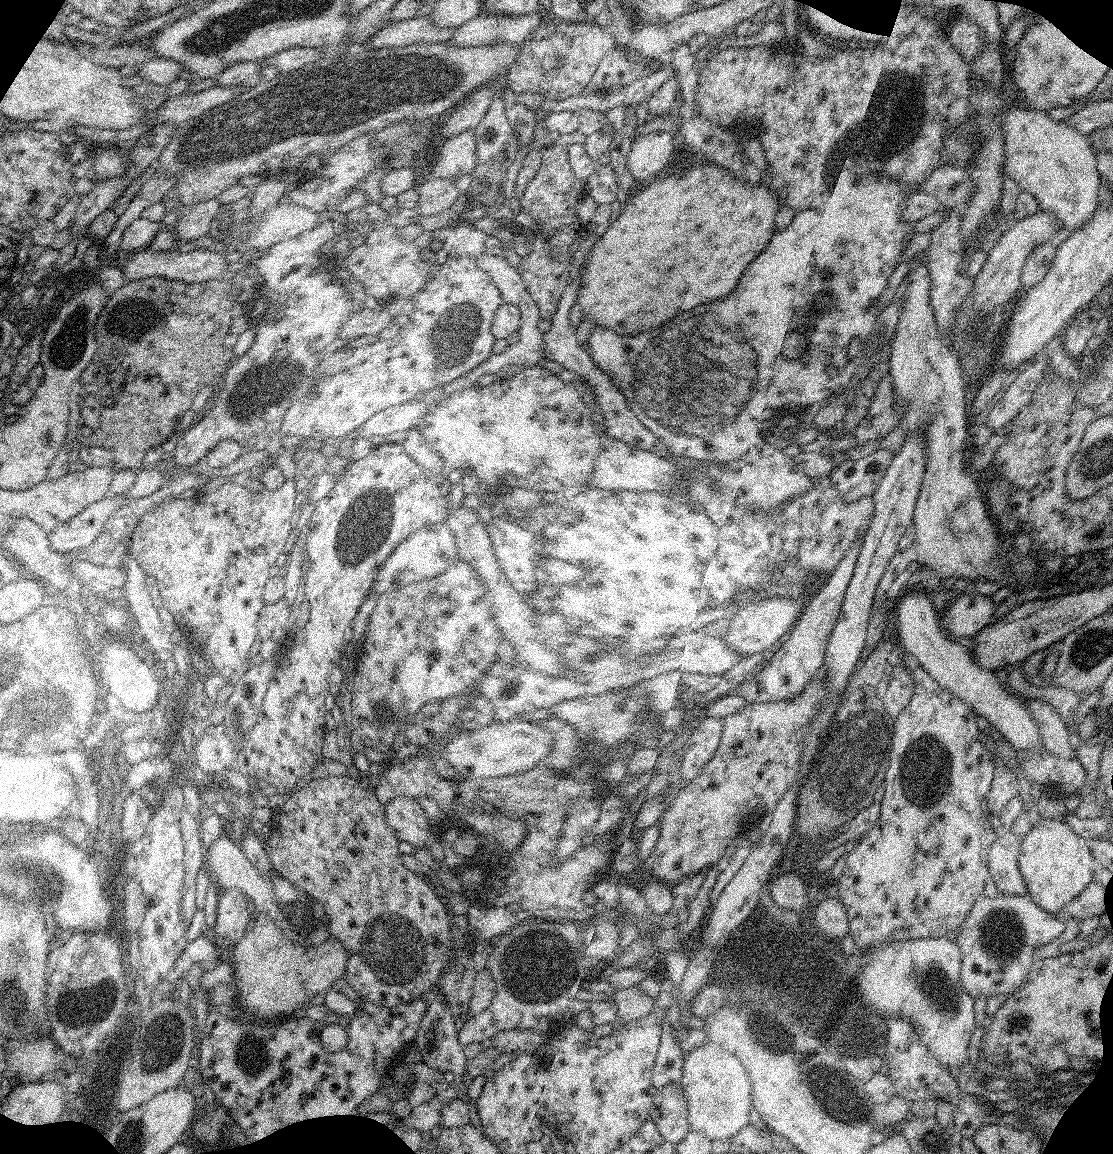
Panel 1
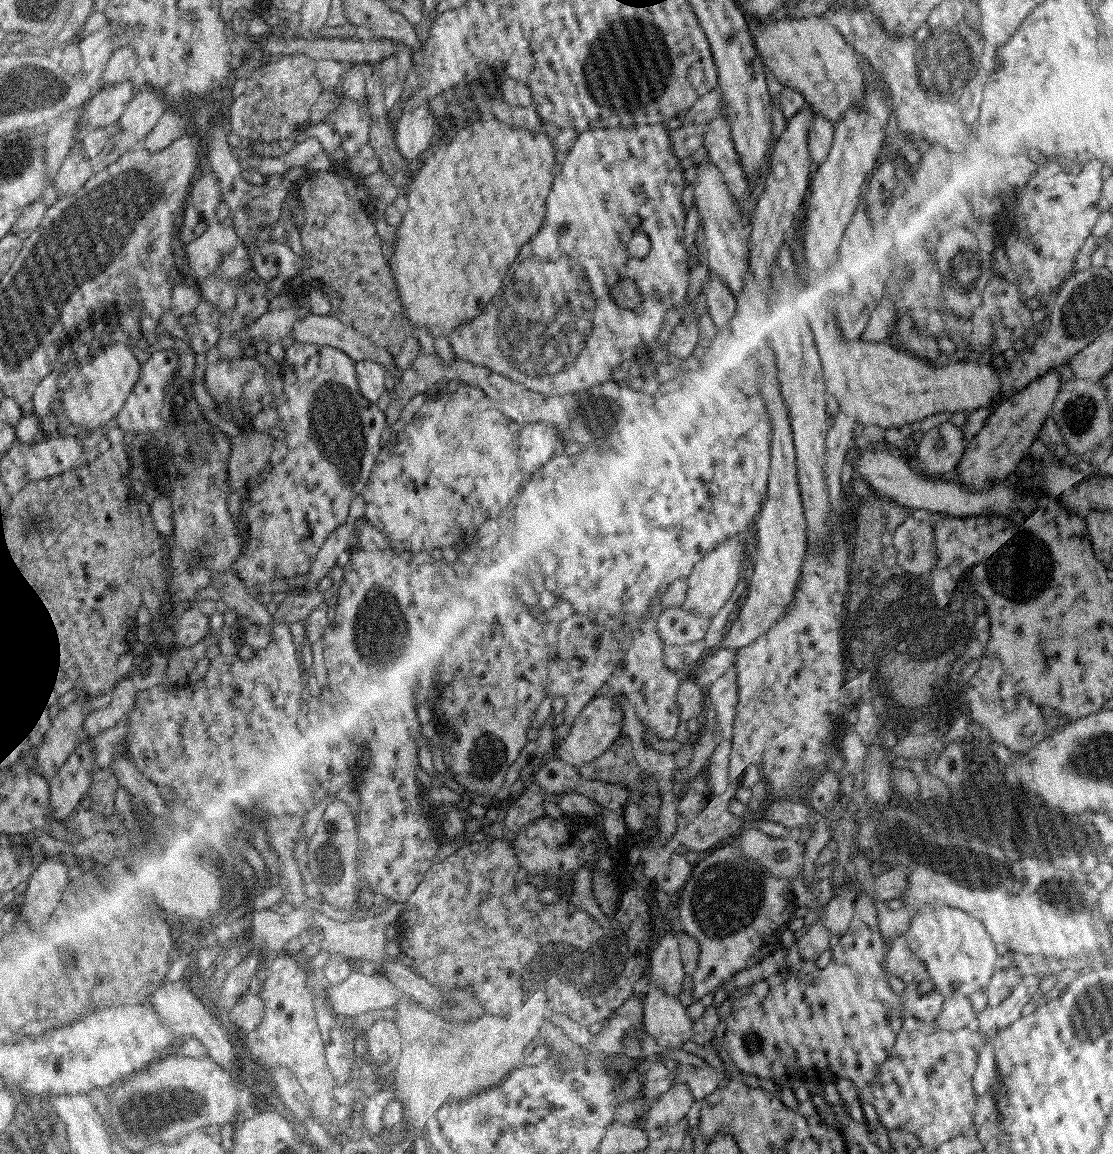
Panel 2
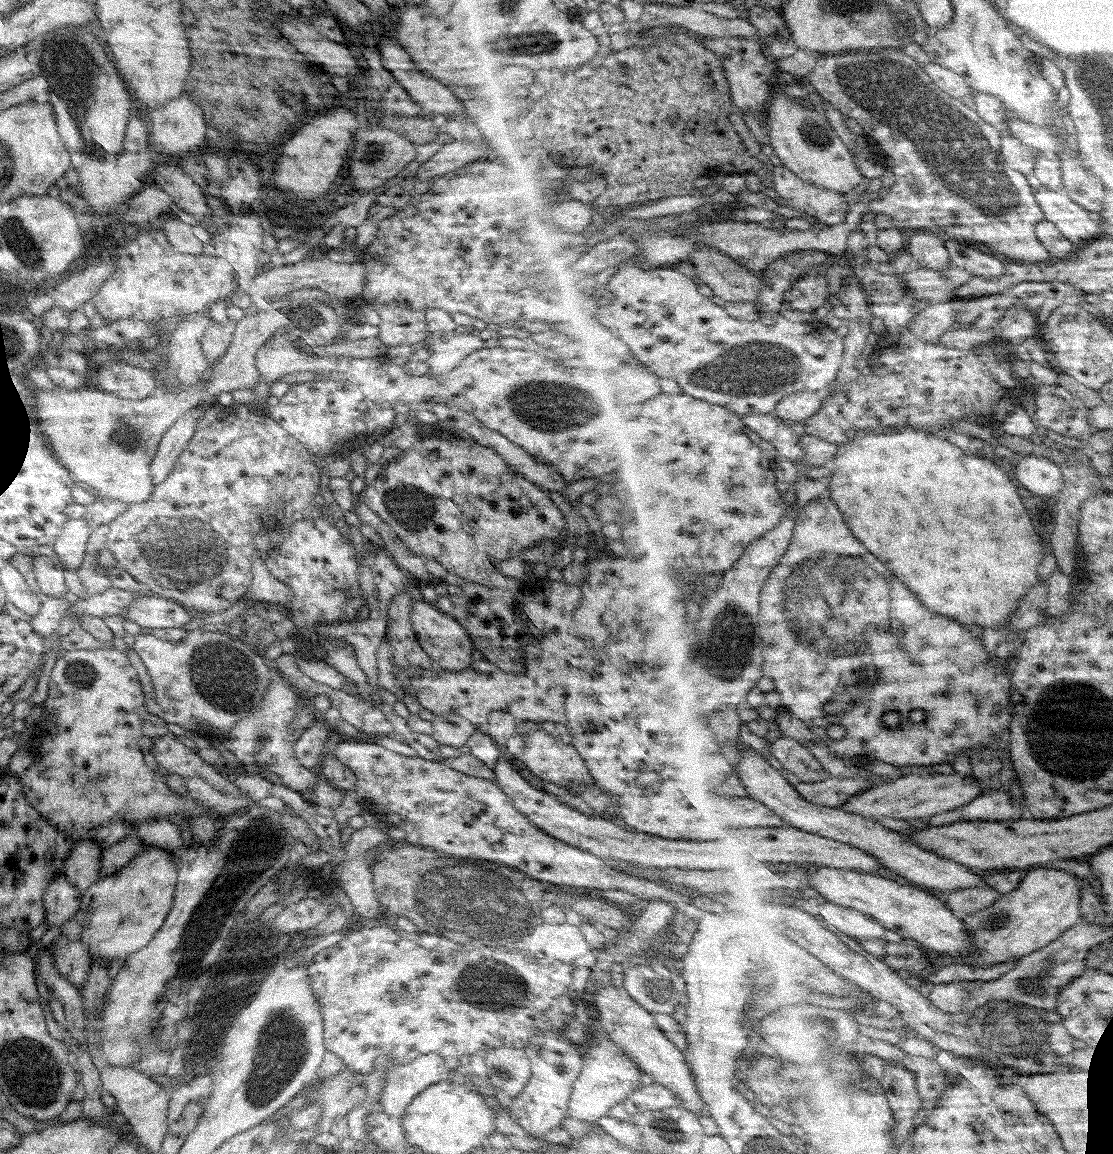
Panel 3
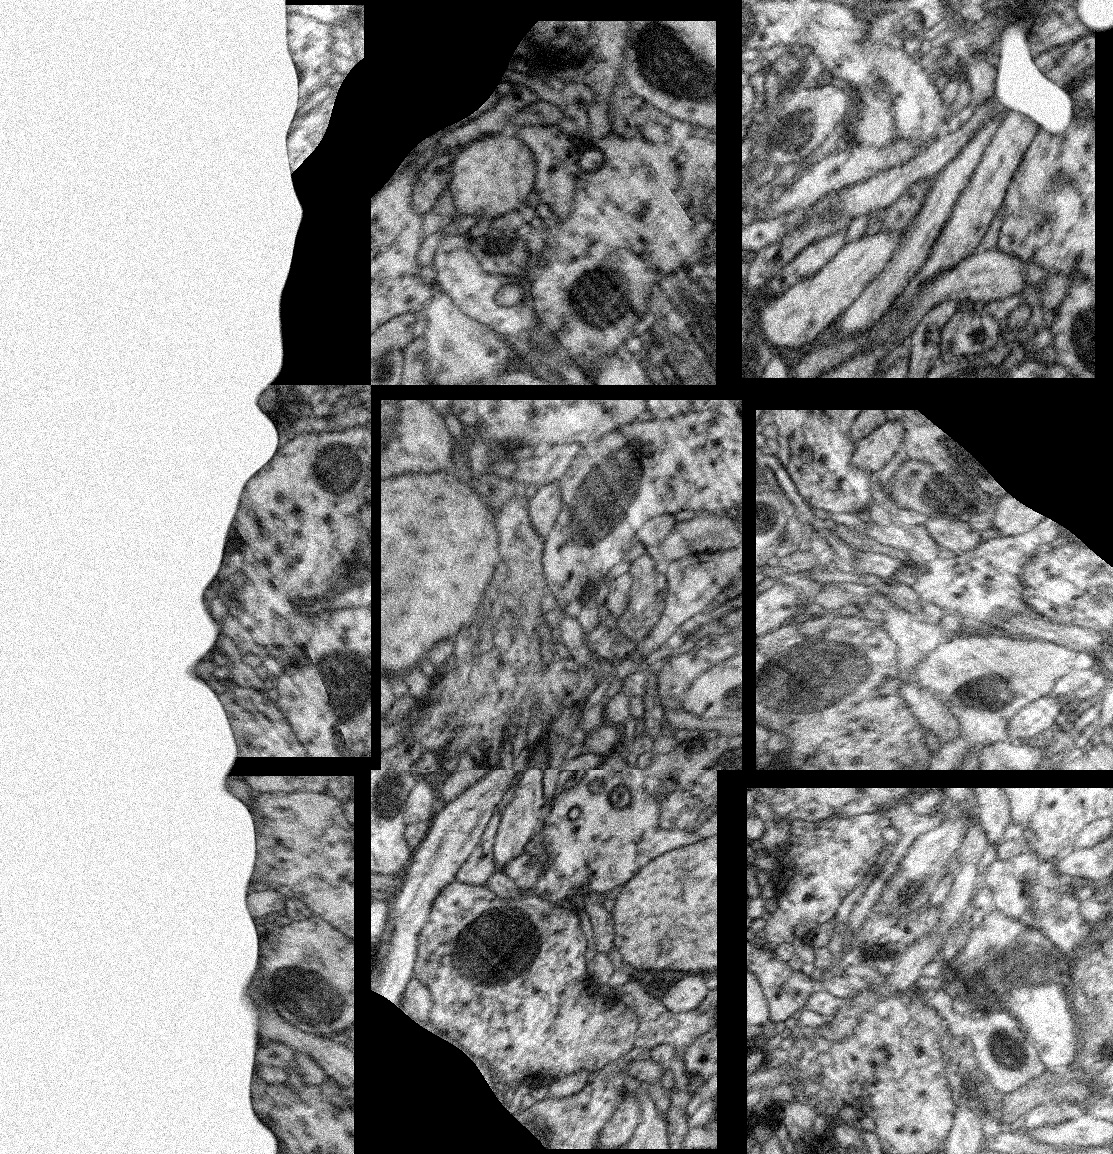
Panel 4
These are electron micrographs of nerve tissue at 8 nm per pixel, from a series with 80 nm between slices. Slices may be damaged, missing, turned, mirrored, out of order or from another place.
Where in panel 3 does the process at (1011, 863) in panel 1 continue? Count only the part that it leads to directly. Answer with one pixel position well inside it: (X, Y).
(405, 1081)

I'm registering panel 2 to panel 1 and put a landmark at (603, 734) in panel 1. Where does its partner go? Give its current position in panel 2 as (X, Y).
(646, 692)

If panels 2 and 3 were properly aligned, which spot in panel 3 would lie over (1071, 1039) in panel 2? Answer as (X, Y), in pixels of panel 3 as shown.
(6, 1044)

